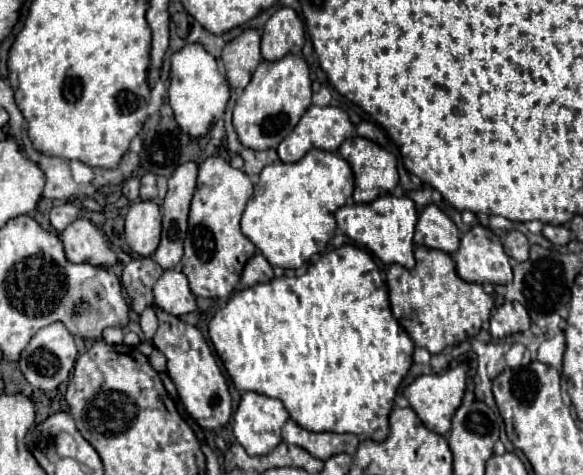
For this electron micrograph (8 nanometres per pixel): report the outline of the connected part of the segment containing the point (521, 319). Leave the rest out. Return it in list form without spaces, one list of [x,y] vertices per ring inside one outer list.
[[[504,302],[490,316],[490,334],[494,338],[504,338],[514,332],[524,332],[530,328],[530,316],[520,302]]]

